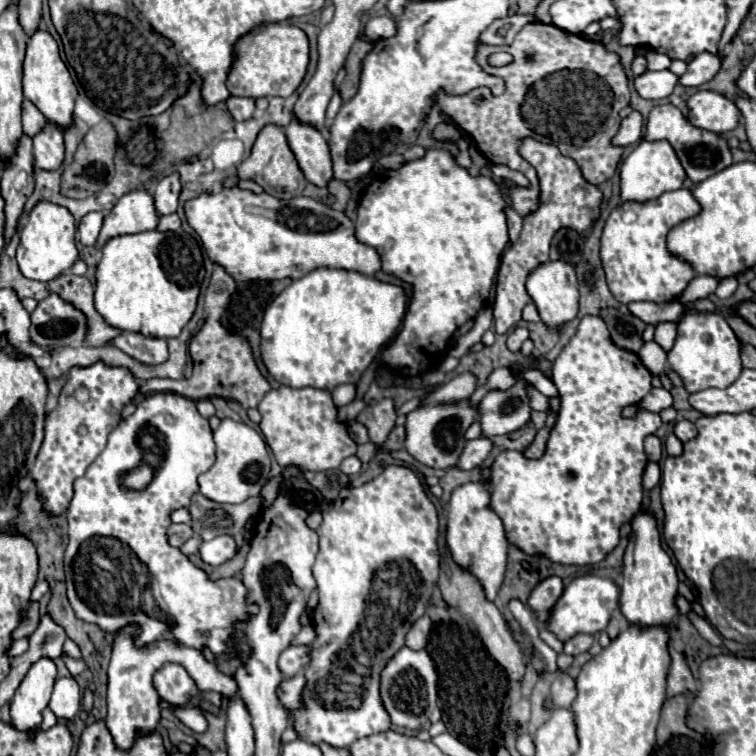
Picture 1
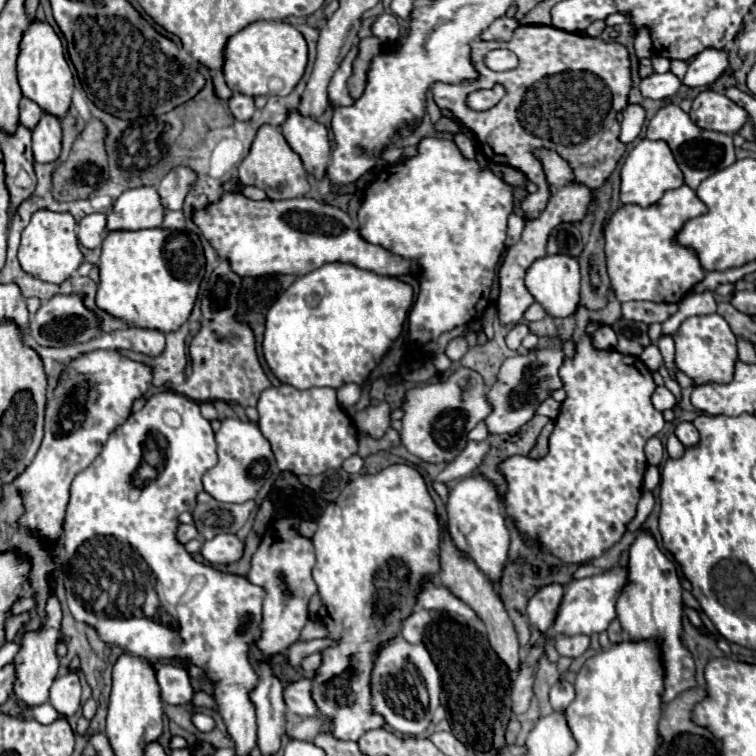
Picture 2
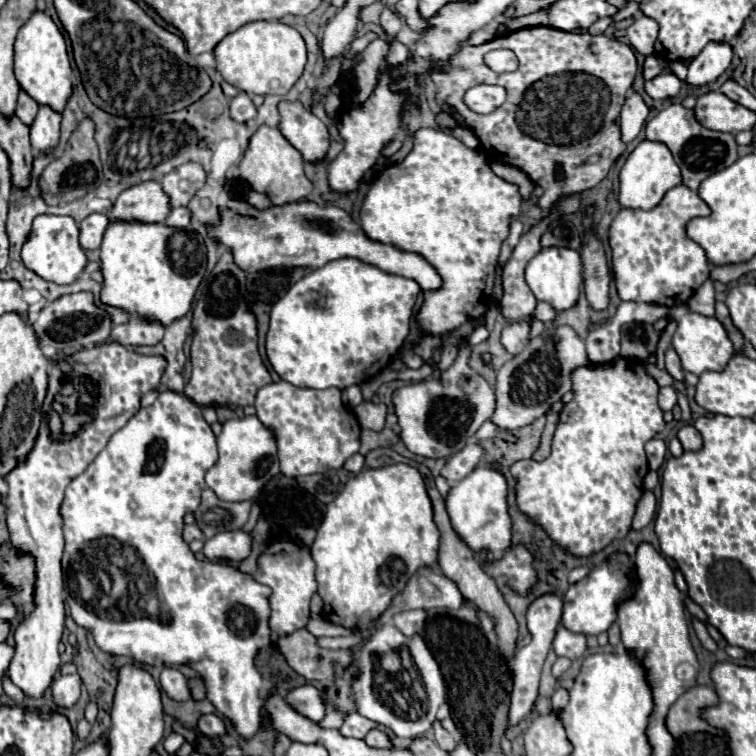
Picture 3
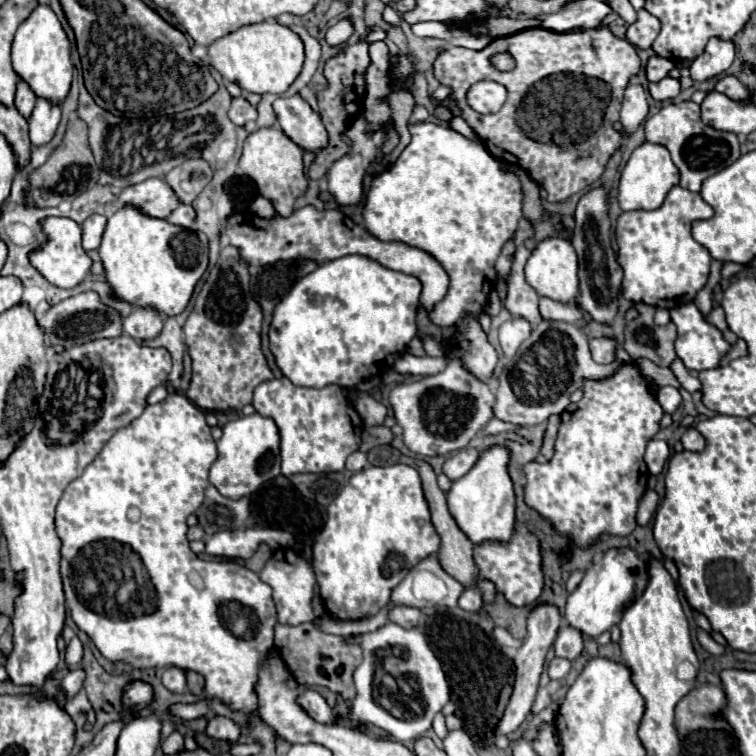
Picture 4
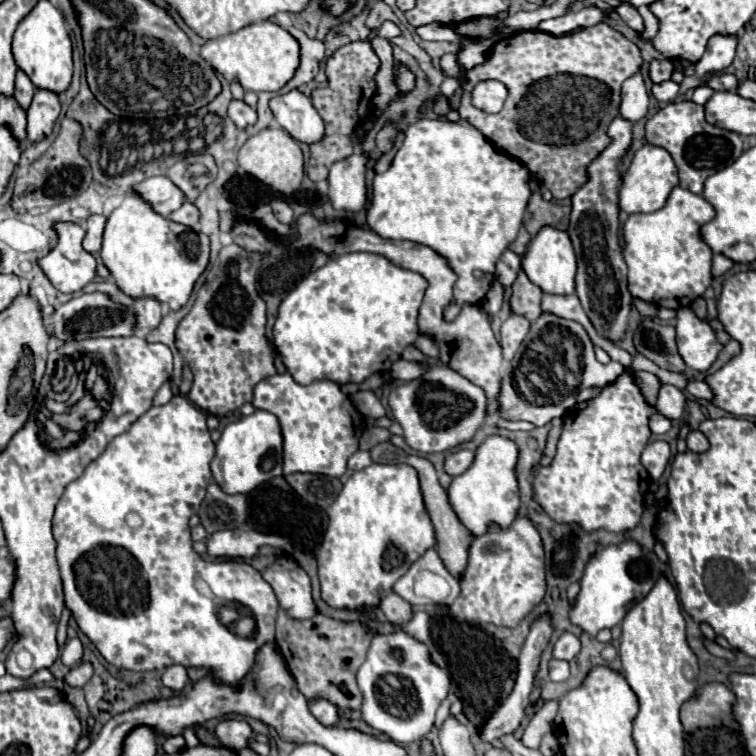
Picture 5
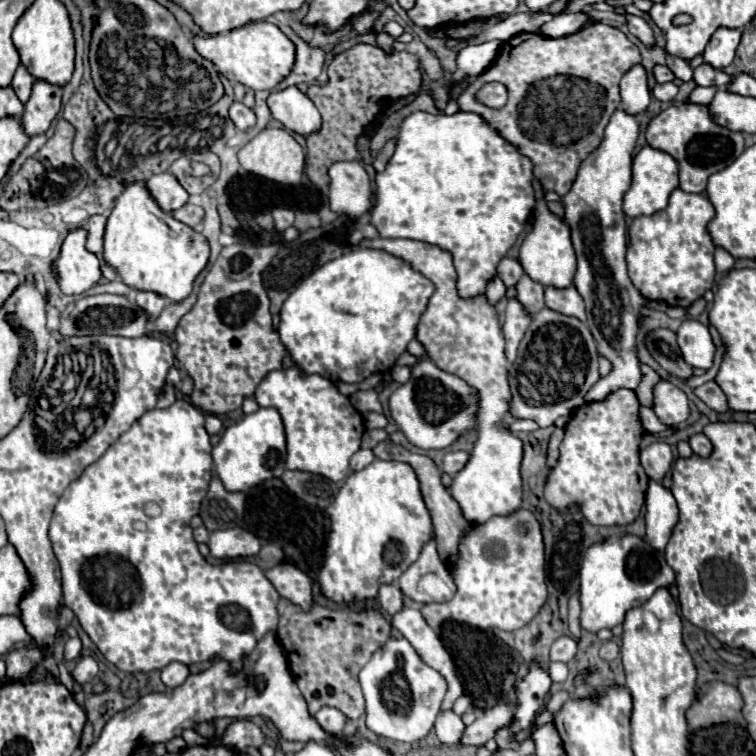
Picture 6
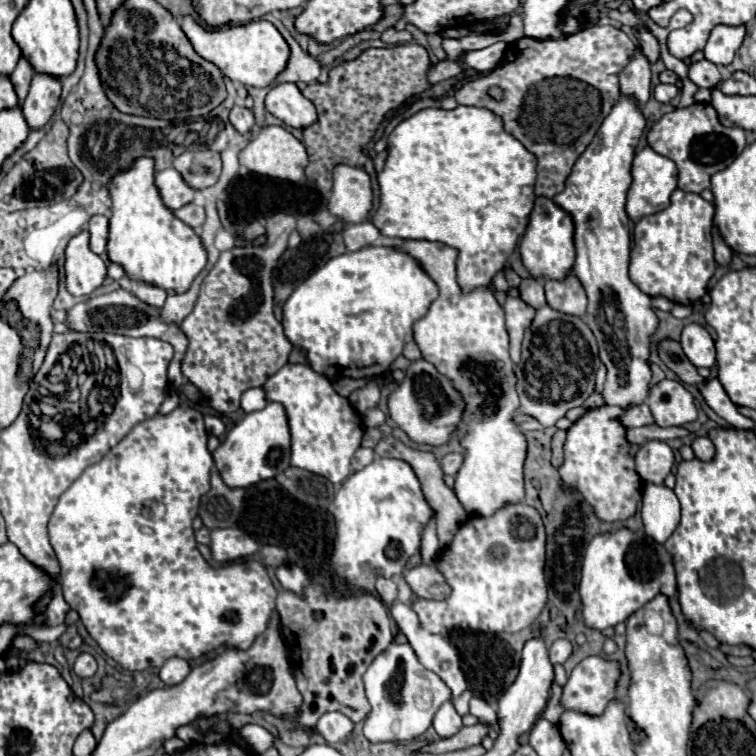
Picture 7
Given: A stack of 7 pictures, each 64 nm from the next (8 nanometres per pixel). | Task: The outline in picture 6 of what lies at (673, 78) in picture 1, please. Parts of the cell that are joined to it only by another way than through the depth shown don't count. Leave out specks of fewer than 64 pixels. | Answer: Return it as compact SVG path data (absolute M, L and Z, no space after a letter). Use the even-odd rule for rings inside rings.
M668 82L668 84L656 84L652 92L654 92L656 100L660 100L660 102L670 102L670 100L676 98L676 94L678 94L678 86L672 84L672 82Z

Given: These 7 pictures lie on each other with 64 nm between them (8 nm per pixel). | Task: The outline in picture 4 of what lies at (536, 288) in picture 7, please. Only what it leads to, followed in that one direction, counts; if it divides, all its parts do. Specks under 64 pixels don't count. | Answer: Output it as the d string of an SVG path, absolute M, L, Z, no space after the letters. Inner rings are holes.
M530 238L516 250L512 262L512 274L508 278L508 296L504 304L512 316L520 316L526 318L530 324L538 324L542 320L538 314L538 294L524 278L524 264L532 248L534 248L534 240Z

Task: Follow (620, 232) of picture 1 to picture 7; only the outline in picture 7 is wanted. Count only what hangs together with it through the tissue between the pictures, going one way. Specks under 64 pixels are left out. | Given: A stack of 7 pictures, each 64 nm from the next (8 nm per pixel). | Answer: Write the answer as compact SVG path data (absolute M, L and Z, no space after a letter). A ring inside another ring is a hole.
M674 190L672 202L666 210L644 216L634 228L634 248L630 262L630 280L648 296L666 296L676 304L694 304L708 292L708 280L714 274L714 250L712 250L712 218L714 206L700 194L688 194Z

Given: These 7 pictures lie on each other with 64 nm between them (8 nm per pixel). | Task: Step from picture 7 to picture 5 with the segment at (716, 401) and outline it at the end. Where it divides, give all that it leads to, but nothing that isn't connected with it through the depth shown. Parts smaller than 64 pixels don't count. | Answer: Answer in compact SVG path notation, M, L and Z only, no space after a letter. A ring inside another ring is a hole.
M690 382L688 384L688 392L700 400L706 400L706 402L712 402L714 400L714 392L712 388L706 384L706 382Z

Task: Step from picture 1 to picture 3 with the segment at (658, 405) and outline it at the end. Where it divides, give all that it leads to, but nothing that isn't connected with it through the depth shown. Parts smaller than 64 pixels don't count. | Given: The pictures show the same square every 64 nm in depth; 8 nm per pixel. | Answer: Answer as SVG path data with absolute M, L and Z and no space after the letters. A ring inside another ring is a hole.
M666 386L666 388L660 388L660 396L658 396L658 402L660 402L660 408L662 410L672 410L678 402L678 396L676 396L676 390L672 386Z

